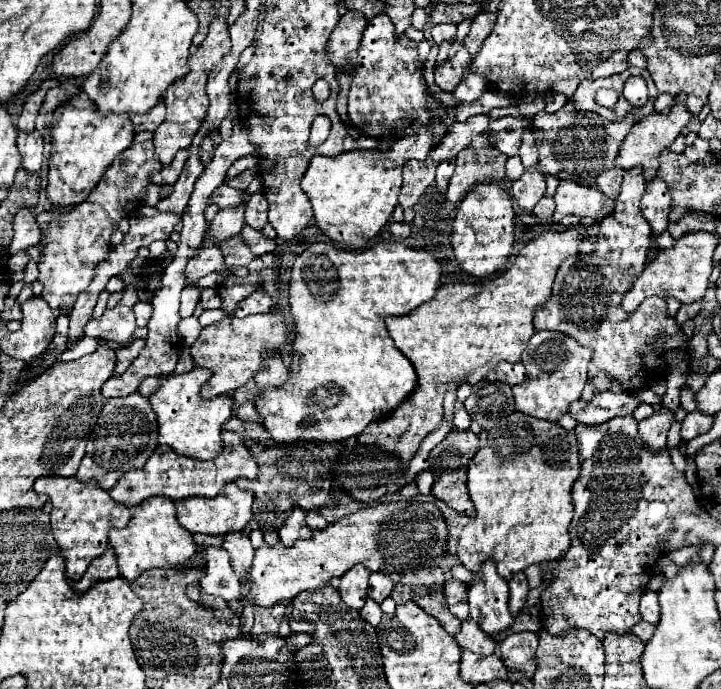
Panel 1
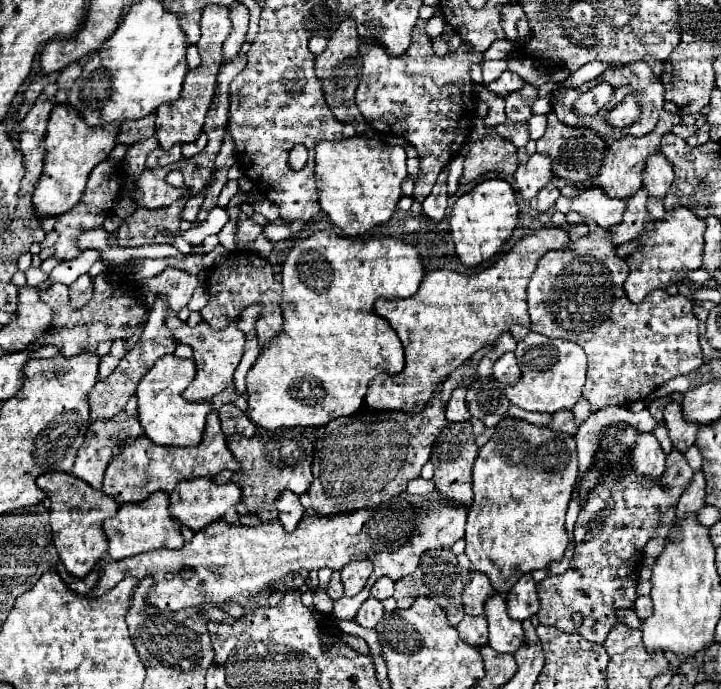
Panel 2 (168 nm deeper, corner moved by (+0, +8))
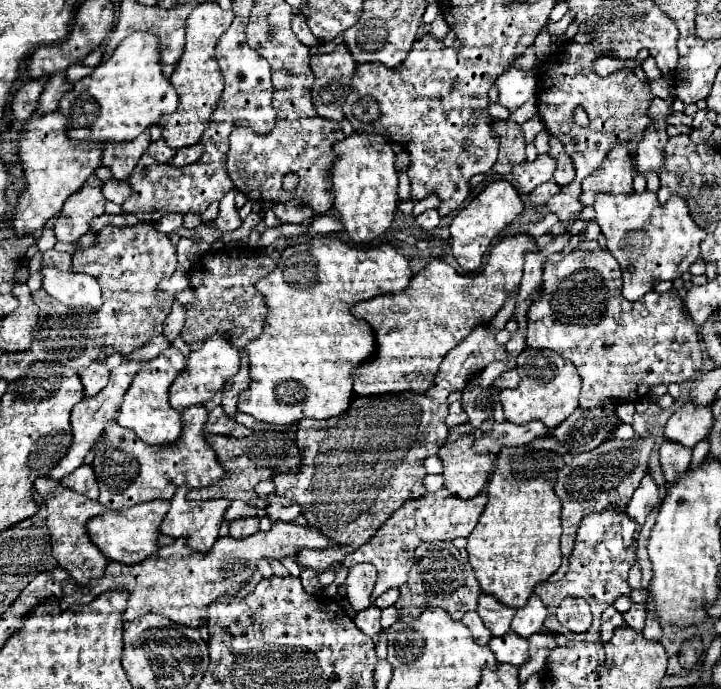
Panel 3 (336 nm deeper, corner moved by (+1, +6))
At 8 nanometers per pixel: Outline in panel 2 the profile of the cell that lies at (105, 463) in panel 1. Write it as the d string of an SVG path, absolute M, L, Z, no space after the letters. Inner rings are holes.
M115 417L111 421L99 421L99 425L91 425L69 473L83 479L93 489L101 489L103 473L113 453L119 451L119 445L123 445L125 439L141 435L143 427L139 425L137 417Z

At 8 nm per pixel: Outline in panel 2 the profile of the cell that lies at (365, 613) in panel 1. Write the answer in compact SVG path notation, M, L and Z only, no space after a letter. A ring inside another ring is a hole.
M369 597L369 599L363 603L363 607L359 609L355 621L357 621L361 627L369 627L369 629L373 629L373 627L381 621L383 615L385 615L383 605L381 605L379 601L375 601L375 597Z

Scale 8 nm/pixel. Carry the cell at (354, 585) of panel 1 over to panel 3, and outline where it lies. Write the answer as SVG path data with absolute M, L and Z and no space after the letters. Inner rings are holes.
M364 563L350 567L344 585L346 585L346 599L356 611L370 607L370 593L374 589L374 583L376 583L374 565Z

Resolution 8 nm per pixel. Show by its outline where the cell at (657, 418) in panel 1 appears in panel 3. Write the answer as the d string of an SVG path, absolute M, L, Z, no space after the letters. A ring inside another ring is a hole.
M648 471L648 473L644 475L642 483L638 485L638 489L634 491L634 495L632 495L628 507L626 507L626 509L628 509L628 515L638 521L638 529L642 527L646 515L654 509L654 505L658 503L658 499L660 499L660 495L658 495L658 485L654 483L652 473Z

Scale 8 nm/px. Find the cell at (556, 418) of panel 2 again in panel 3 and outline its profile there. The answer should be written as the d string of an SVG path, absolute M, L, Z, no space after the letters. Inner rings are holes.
M532 419L530 423L524 425L516 425L510 421L504 423L494 423L494 427L484 433L482 439L474 441L474 449L480 453L498 453L504 447L512 447L512 445L528 445L538 437L546 437L550 433L550 429L540 421L540 419Z

